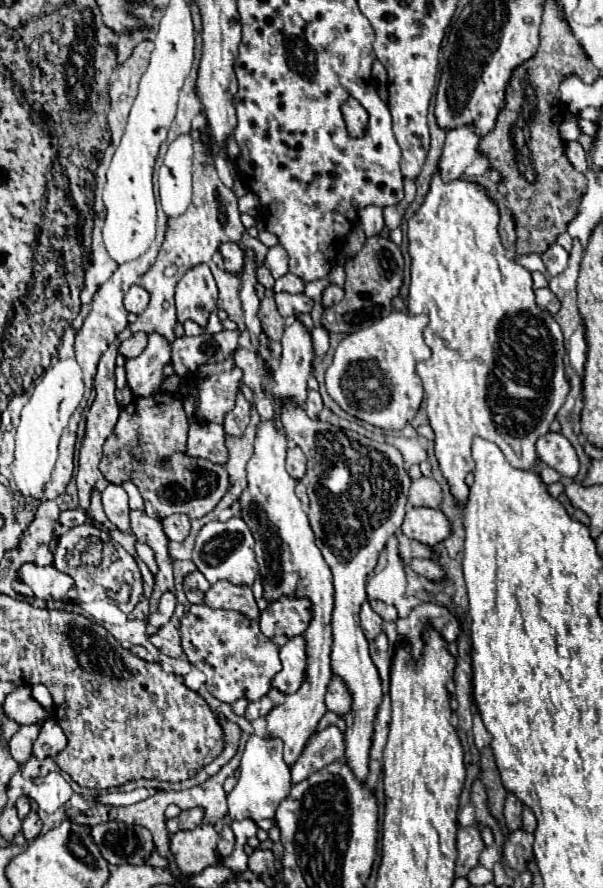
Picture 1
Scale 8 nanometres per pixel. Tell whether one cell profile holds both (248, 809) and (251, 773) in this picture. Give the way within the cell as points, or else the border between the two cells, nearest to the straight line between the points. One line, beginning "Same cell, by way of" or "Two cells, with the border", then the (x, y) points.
Same cell, by way of (252, 792)

